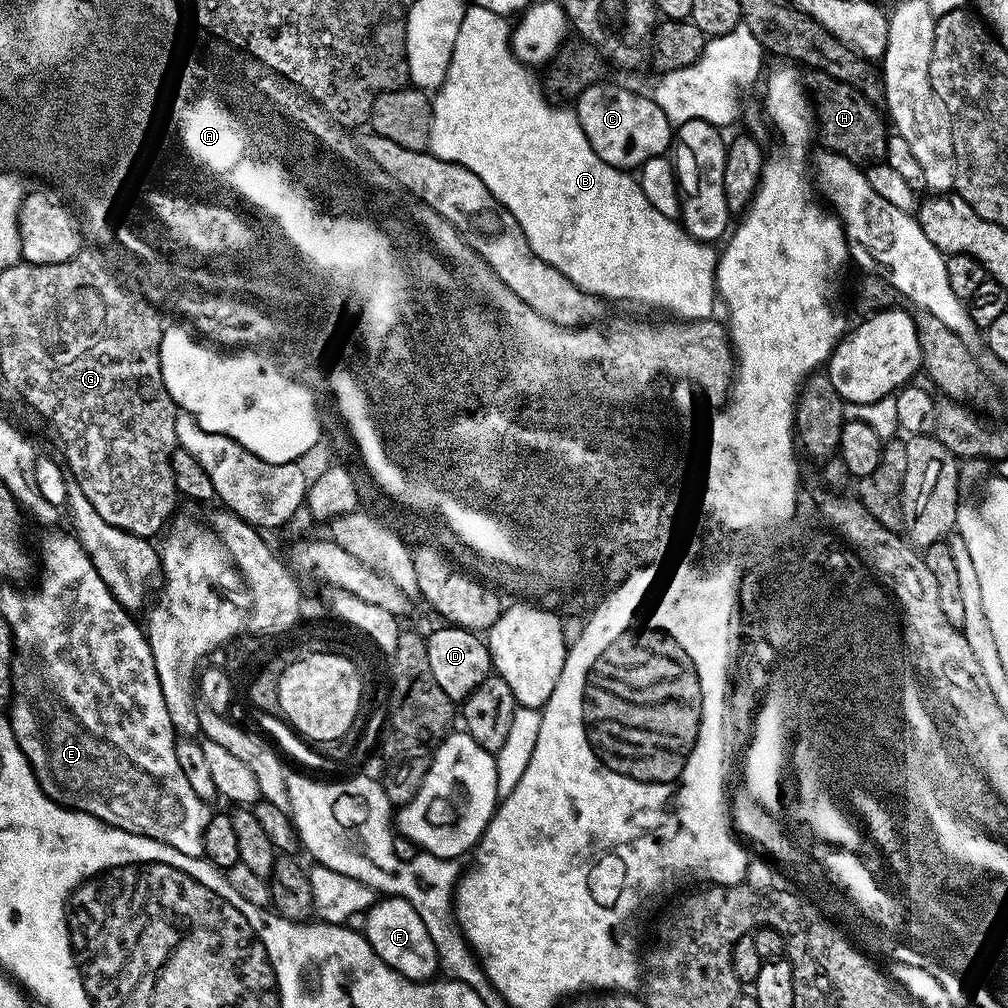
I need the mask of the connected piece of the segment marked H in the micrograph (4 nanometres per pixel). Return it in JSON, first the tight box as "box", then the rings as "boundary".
{"box":[806,70,890,162],"boundary":[[[812,70],[807,74],[809,76],[806,76],[806,91],[814,109],[814,124],[818,129],[818,140],[824,143],[821,145],[827,151],[844,156],[853,162],[872,162],[883,157],[890,132],[881,109],[871,104],[854,86],[826,72]]]}

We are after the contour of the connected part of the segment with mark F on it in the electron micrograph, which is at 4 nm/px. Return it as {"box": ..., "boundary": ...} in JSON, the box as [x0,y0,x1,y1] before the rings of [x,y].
{"box":[364,895,440,982],"boundary":[[[385,895],[377,899],[376,903],[366,913],[366,930],[364,937],[370,942],[374,954],[386,962],[386,966],[393,968],[399,976],[417,982],[428,982],[437,975],[440,959],[436,956],[434,942],[414,906],[406,902],[401,896]]]}

